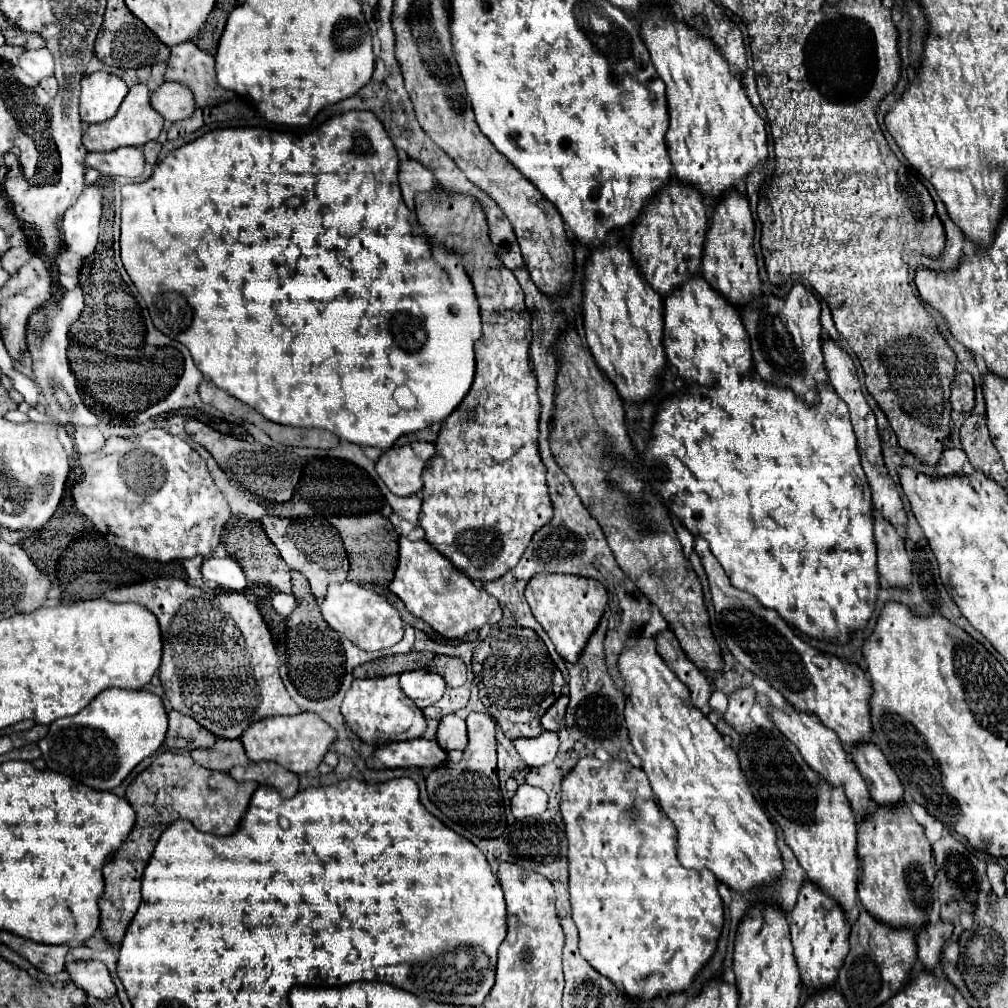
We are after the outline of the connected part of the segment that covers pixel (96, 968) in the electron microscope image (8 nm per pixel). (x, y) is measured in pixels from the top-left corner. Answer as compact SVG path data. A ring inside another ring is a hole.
M99 960L71 962L71 964L67 964L67 972L79 988L83 988L87 994L91 994L95 998L107 1000L117 994L117 988L111 980L107 966Z

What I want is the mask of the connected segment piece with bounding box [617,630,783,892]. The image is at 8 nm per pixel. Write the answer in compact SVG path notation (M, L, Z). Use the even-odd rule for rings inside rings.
M633 630L625 642L625 648L617 660L617 668L619 668L619 674L625 682L625 722L627 722L627 730L629 730L629 738L631 738L631 744L633 744L633 750L635 754L641 758L641 766L651 782L651 788L655 792L655 796L659 798L659 804L663 808L663 812L669 816L669 820L673 822L675 830L677 830L677 856L679 856L679 862L685 866L685 868L693 868L693 870L701 870L701 868L707 868L711 870L719 882L727 884L729 888L733 890L739 890L739 892L747 892L751 888L759 888L763 884L771 884L775 878L781 876L783 872L783 866L781 866L781 854L779 854L779 848L775 844L775 828L771 824L771 820L767 818L767 814L761 810L761 806L757 804L757 800L753 798L751 790L749 790L749 784L745 780L745 774L741 772L741 766L739 766L739 760L737 760L737 752L733 748L729 748L725 742L723 742L723 736L715 730L715 726L707 720L707 716L703 716L693 704L691 704L691 696L689 696L689 690L687 686L667 668L667 664L663 662L663 658L659 656L659 652L655 650L655 638L645 638L639 630Z

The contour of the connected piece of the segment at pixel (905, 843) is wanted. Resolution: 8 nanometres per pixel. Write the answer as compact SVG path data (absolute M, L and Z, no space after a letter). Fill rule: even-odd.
M877 804L873 812L863 816L857 824L857 860L859 860L859 882L857 896L863 908L877 920L889 926L923 926L929 920L933 902L935 870L931 868L931 844L923 832L923 826L911 816L911 804Z

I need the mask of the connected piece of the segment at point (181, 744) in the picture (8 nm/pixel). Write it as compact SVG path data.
M175 710L169 712L169 730L167 730L167 738L165 738L165 744L169 748L191 750L191 748L209 746L215 740L217 740L217 736L213 736L205 728L199 728L199 724L191 716L185 716Z

